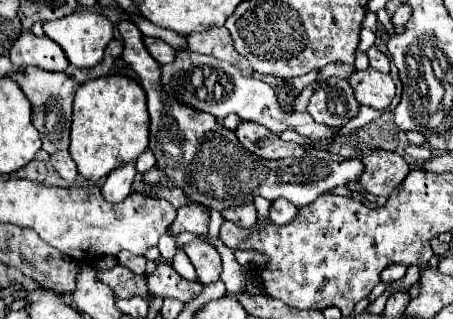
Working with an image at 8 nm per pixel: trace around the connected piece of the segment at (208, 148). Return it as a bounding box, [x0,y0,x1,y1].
[119,21,363,213]

